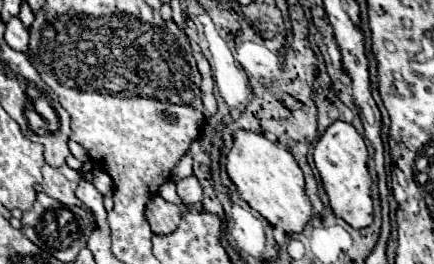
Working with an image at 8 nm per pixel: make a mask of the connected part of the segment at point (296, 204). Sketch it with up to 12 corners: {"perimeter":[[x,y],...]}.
{"perimeter":[[241,128],[225,170],[271,226],[305,228],[303,172],[283,146]]}

